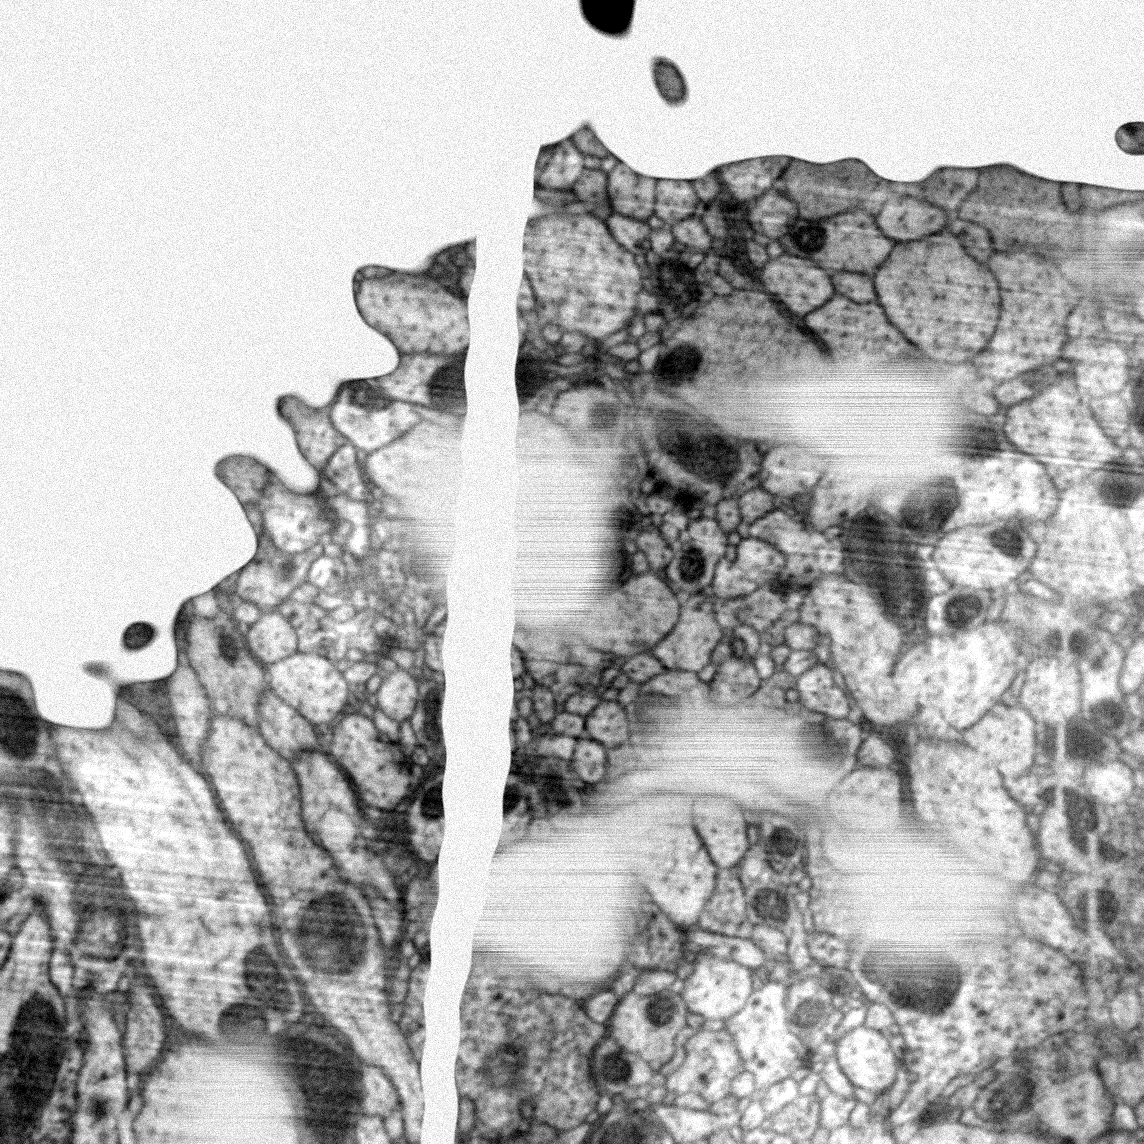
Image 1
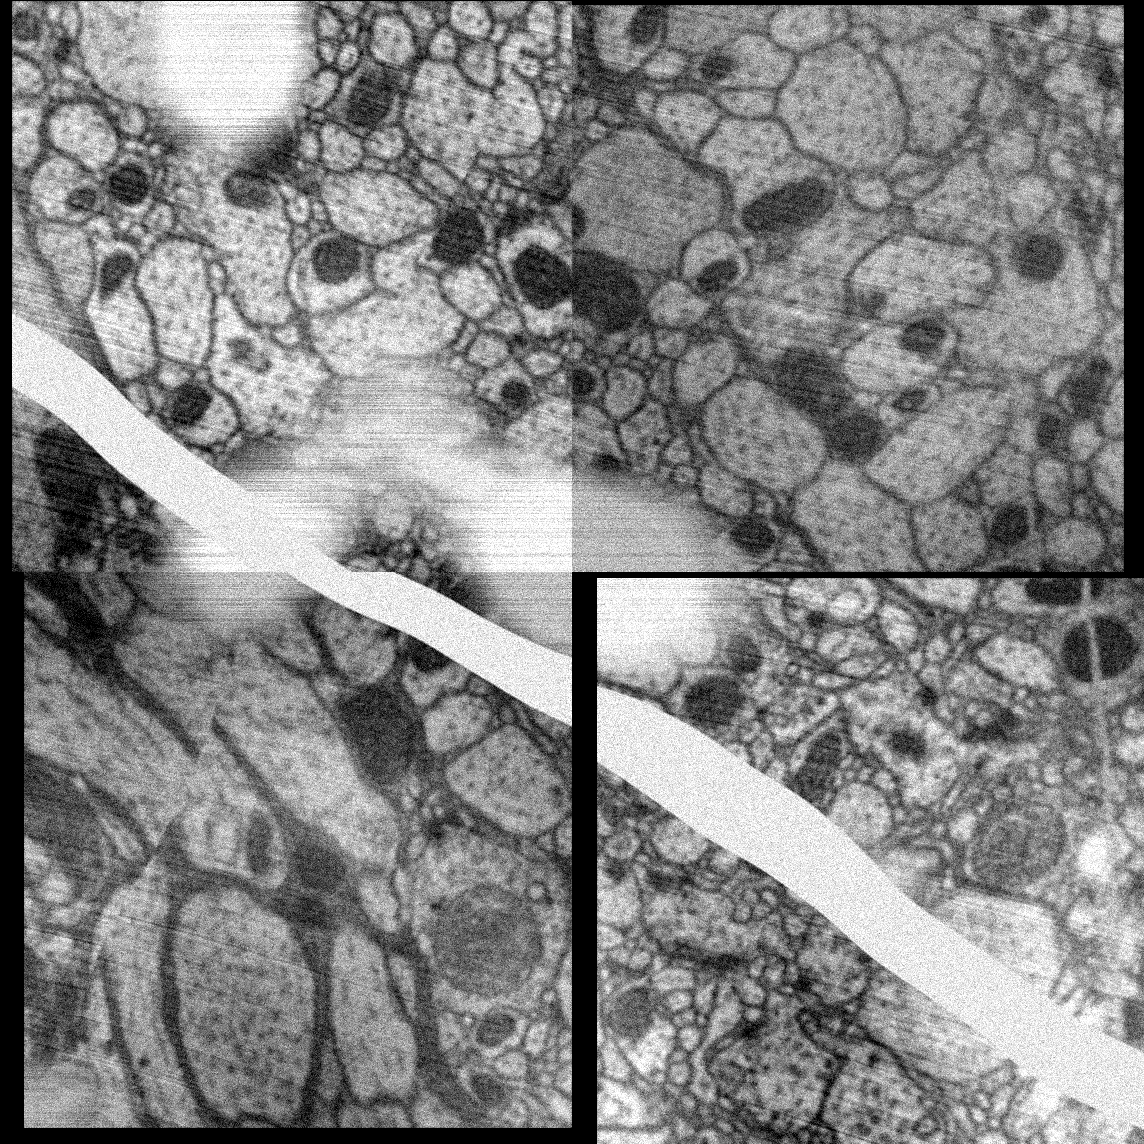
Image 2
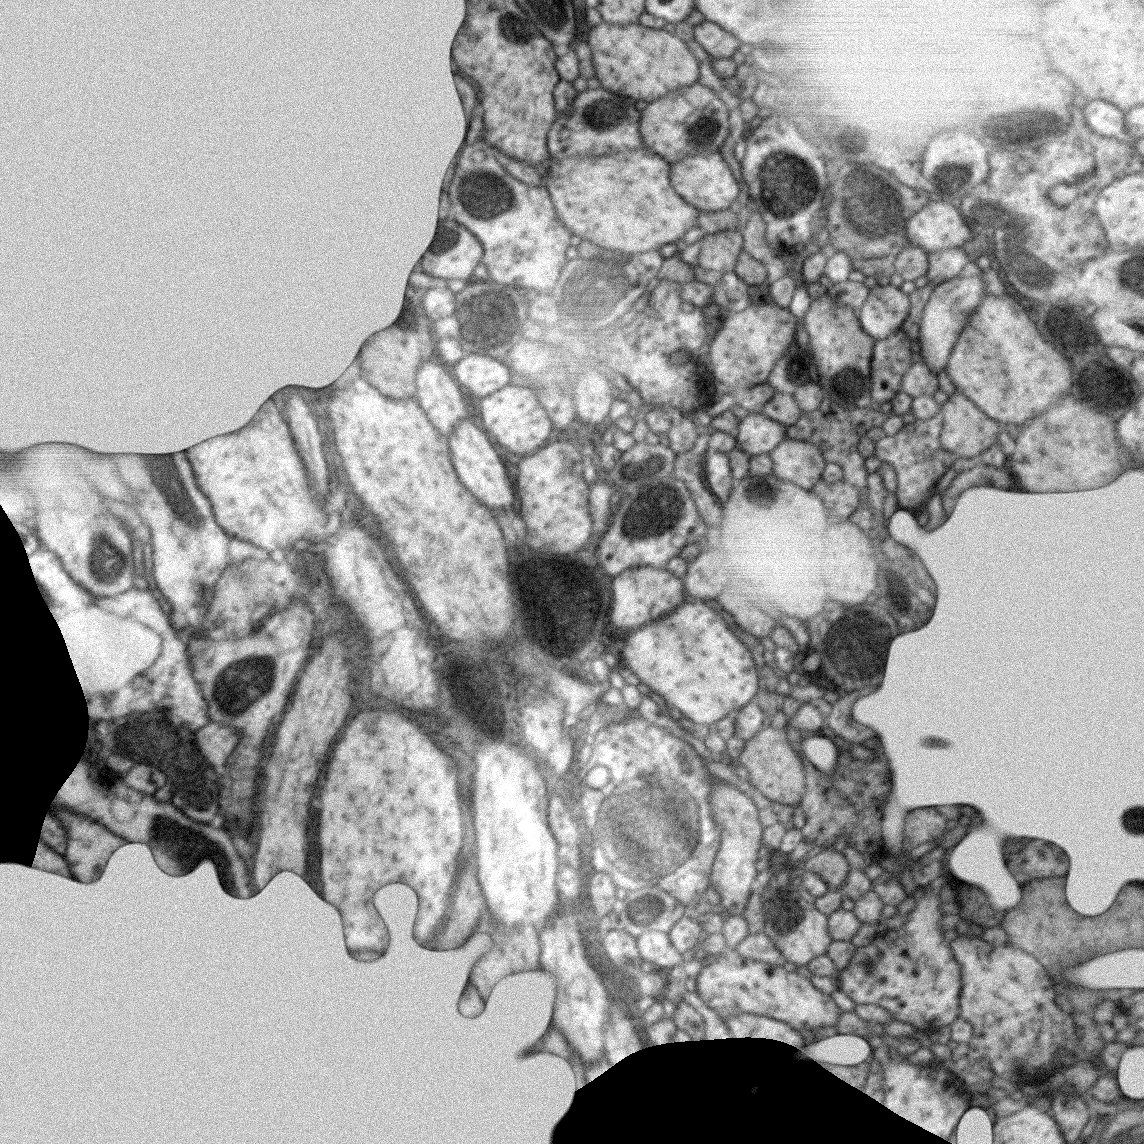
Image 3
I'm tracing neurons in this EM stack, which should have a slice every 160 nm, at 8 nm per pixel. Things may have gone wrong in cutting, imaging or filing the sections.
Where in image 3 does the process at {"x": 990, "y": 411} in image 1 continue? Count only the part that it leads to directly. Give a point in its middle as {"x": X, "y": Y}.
{"x": 1105, "y": 119}

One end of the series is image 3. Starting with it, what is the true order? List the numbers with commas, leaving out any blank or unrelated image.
3, 2, 1

